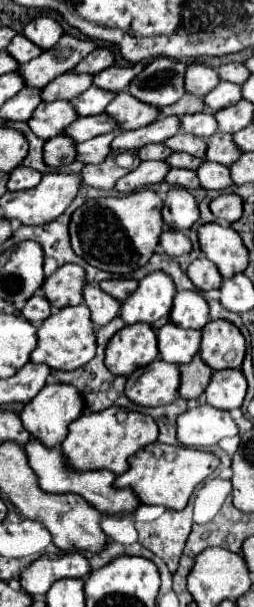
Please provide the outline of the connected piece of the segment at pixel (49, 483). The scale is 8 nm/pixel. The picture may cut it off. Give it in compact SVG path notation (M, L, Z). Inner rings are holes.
M30 439L28 447L24 447L30 467L36 471L38 475L38 483L42 487L42 491L46 493L74 493L80 495L82 499L86 499L94 509L98 509L100 513L108 513L108 515L118 515L118 513L130 513L134 511L138 503L136 495L130 489L116 489L112 483L116 479L116 475L112 475L110 471L70 471L64 465L64 457L60 449L46 449L44 445L40 445L36 439Z

